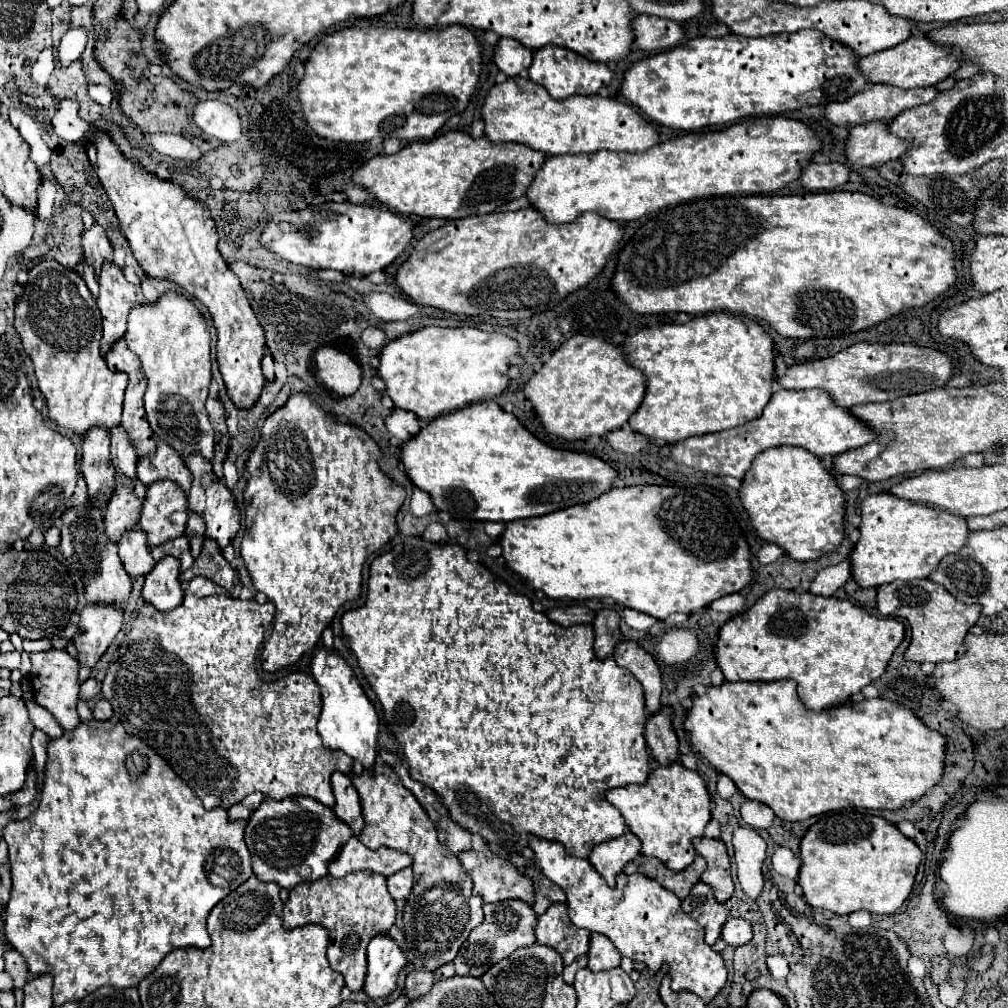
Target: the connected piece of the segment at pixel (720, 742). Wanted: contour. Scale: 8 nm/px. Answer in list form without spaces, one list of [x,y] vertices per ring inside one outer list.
[[[725,681],[721,687],[707,687],[707,691],[703,695],[697,695],[693,699],[693,707],[687,713],[685,719],[685,729],[691,733],[691,743],[693,747],[703,753],[707,757],[707,761],[723,775],[727,775],[729,779],[733,779],[733,783],[737,785],[737,789],[753,801],[761,801],[765,805],[769,805],[773,809],[773,813],[779,819],[785,821],[805,821],[809,817],[821,815],[821,813],[829,813],[829,811],[839,811],[839,809],[849,809],[849,807],[857,807],[857,809],[901,809],[905,807],[905,803],[909,801],[917,801],[919,797],[923,797],[927,791],[931,791],[933,785],[937,785],[943,775],[945,775],[945,739],[943,735],[939,735],[939,731],[929,729],[909,707],[891,701],[891,699],[863,699],[859,703],[845,703],[821,713],[813,713],[809,711],[803,701],[797,697],[795,691],[795,681],[769,681],[769,683],[747,683],[747,681]]]

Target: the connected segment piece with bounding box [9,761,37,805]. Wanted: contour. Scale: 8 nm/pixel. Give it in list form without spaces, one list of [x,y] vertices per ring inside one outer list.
[[[31,761],[25,785],[17,793],[9,795],[9,799],[13,805],[29,805],[35,799],[35,795],[37,795],[37,773],[35,773],[35,761]]]

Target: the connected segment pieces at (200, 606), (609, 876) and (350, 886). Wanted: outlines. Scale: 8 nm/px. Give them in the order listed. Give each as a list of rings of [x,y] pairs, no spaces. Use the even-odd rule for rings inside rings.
[[[195,577],[189,581],[187,589],[185,589],[185,599],[179,607],[171,609],[171,611],[155,611],[155,607],[151,607],[149,603],[145,603],[139,609],[139,615],[133,621],[131,631],[125,637],[125,643],[119,649],[119,659],[107,669],[107,675],[103,679],[103,697],[113,705],[113,719],[123,723],[125,731],[131,735],[139,735],[143,737],[169,765],[171,769],[185,779],[185,783],[195,791],[195,795],[203,801],[205,807],[223,807],[229,809],[231,805],[239,803],[241,799],[245,799],[249,793],[253,791],[261,791],[263,795],[271,797],[271,799],[285,799],[285,797],[295,797],[295,795],[307,795],[313,799],[319,799],[321,803],[325,803],[327,807],[333,807],[335,797],[331,791],[331,773],[333,771],[343,771],[349,773],[353,767],[353,759],[347,759],[347,755],[331,755],[331,751],[327,751],[327,747],[323,747],[323,741],[319,739],[317,733],[317,719],[321,715],[321,691],[319,685],[315,683],[315,677],[311,673],[305,671],[293,671],[283,675],[277,681],[263,681],[257,673],[255,661],[257,661],[257,653],[261,649],[265,631],[271,627],[275,617],[275,605],[273,603],[257,603],[255,599],[243,601],[243,599],[233,599],[227,591],[223,591],[223,587],[219,587],[217,583],[211,583],[203,577]]]
[[[627,831],[621,837],[595,845],[589,855],[589,861],[601,873],[601,877],[607,881],[607,885],[615,887],[615,877],[623,871],[627,861],[635,859],[635,855],[639,851],[641,851],[639,839],[635,839],[635,835],[631,835]]]
[[[373,871],[349,873],[341,879],[331,875],[301,883],[289,891],[289,899],[283,911],[283,927],[295,929],[307,923],[323,925],[329,931],[329,963],[335,971],[345,977],[345,985],[351,991],[363,989],[363,979],[367,977],[367,943],[377,933],[387,933],[397,917],[397,905],[387,891],[387,877]]]

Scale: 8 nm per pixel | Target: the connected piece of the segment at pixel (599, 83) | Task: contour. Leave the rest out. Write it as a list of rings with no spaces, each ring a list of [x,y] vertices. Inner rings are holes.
[[[545,45],[533,53],[529,77],[535,83],[543,85],[553,99],[567,99],[571,95],[595,95],[599,93],[599,89],[607,87],[613,81],[613,71],[605,63],[589,61],[571,49],[557,47],[557,45]]]

